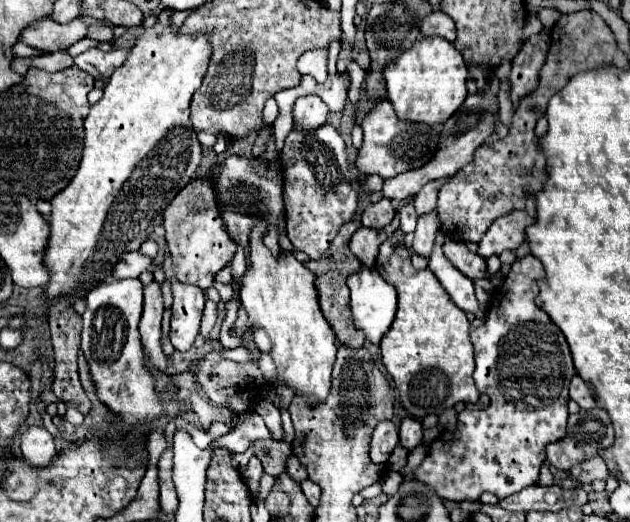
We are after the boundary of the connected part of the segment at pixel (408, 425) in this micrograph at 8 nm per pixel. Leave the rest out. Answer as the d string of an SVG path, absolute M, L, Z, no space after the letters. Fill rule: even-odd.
M403 419L401 427L399 427L399 439L401 439L401 447L405 449L415 449L417 445L421 445L423 439L423 427L419 421L415 419Z

